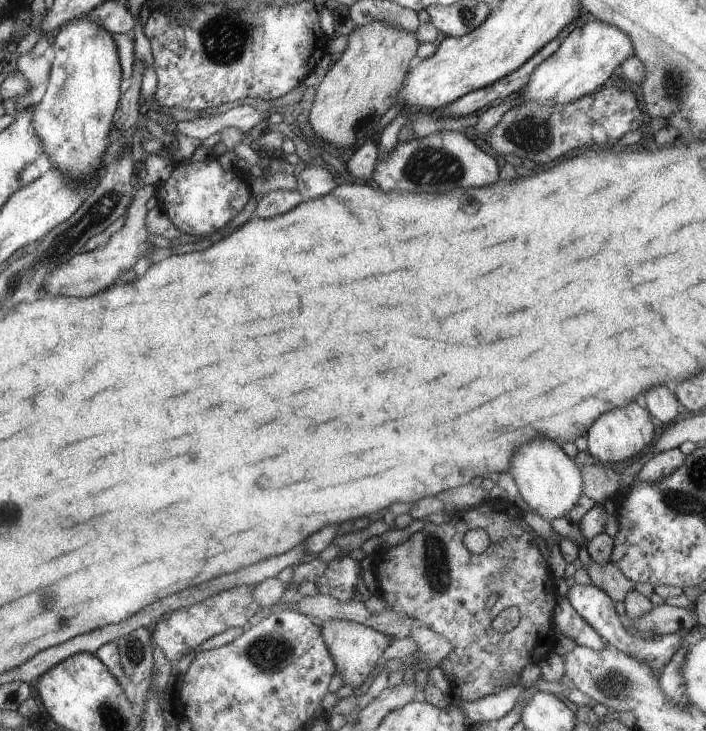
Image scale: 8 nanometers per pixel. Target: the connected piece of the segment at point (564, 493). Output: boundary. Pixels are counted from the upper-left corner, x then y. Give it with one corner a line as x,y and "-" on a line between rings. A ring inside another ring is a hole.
548,438
532,439
517,448
515,458
511,460
509,473
513,476
522,498
530,510
538,513
547,521
566,516
576,500
582,496
582,472
570,460
562,447

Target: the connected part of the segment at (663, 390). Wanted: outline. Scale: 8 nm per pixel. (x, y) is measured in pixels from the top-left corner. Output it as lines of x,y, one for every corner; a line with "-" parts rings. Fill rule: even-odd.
658,385
648,389
644,394
647,411
660,420
660,424
670,424
681,412
682,406
678,404
678,398
673,393
672,388
666,385

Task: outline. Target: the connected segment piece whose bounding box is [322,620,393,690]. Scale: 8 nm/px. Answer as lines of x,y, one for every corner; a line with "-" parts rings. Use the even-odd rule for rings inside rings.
327,620
324,621
322,628
338,668
336,674
342,678
344,685
351,684
355,690
367,680
368,674
378,665
378,659
393,641
393,638
376,629
352,621

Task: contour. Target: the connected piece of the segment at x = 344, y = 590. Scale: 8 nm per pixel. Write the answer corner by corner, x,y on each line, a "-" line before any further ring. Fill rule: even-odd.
340,554
327,564
324,575
315,582
318,592
346,602
354,596
360,571
356,558

